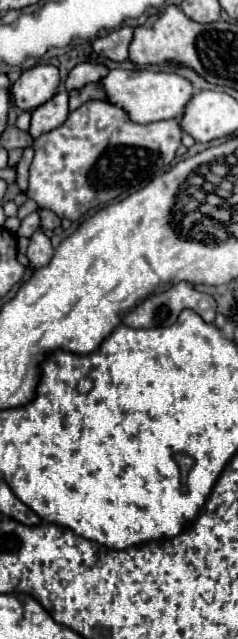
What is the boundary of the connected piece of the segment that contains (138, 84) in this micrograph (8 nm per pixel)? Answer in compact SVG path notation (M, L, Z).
M111 70L107 78L101 80L107 88L107 100L111 104L123 104L131 120L139 124L149 124L157 120L183 118L185 106L193 96L193 84L175 72L153 72L153 70Z

